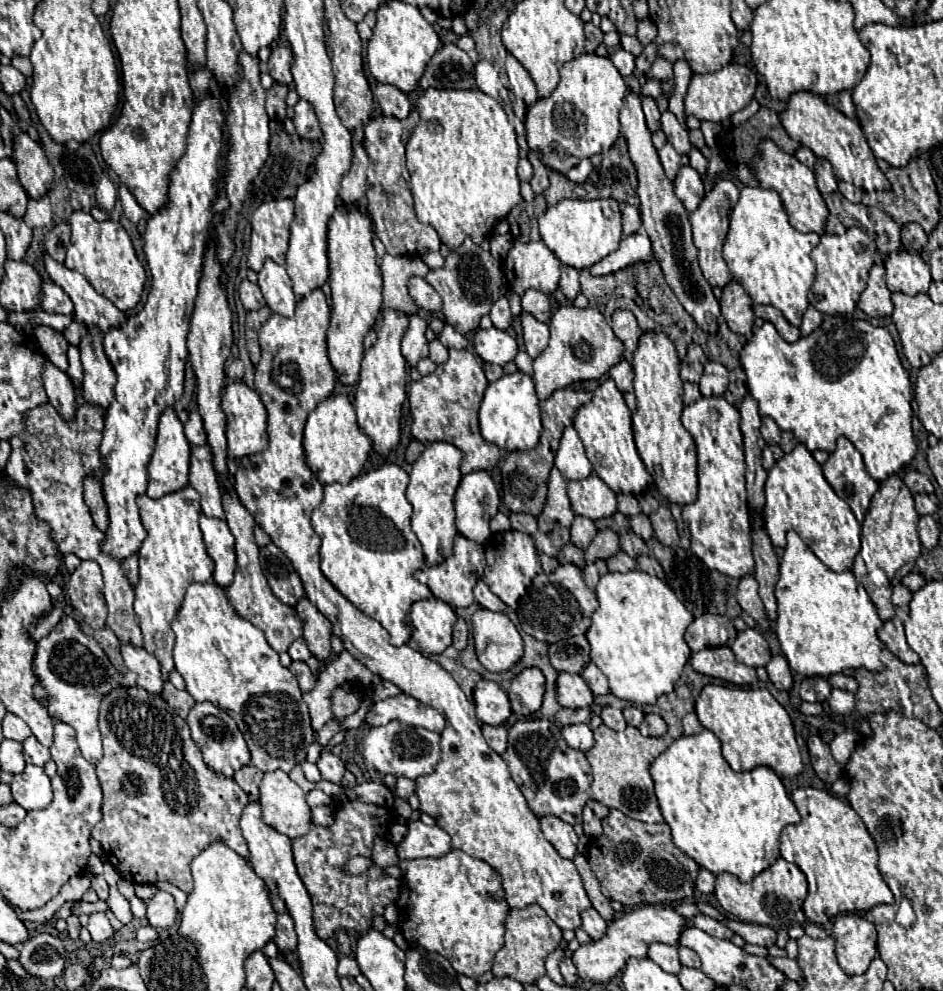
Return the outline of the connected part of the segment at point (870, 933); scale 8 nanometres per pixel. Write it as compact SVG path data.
M855 913L839 915L833 925L837 961L847 975L861 975L877 955L875 925Z

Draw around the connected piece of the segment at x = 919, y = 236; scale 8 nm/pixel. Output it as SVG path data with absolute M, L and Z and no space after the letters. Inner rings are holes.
M907 223L901 227L901 243L909 253L919 253L927 245L927 235L919 223Z

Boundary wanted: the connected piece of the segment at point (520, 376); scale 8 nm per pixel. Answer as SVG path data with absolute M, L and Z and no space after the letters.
M515 371L511 375L503 375L501 379L489 383L479 409L479 425L481 425L481 435L489 443L495 443L497 447L505 447L507 451L533 449L541 435L539 399L535 395L533 379L523 371Z

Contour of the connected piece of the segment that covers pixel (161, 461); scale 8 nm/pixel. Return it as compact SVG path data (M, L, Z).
M167 409L159 417L159 431L157 431L157 445L153 451L153 457L149 461L149 487L147 487L147 497L151 499L161 499L169 493L175 493L187 485L187 475L189 475L189 441L185 439L183 425L177 419L173 409Z

